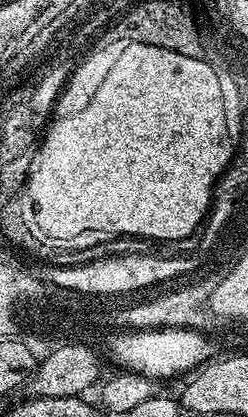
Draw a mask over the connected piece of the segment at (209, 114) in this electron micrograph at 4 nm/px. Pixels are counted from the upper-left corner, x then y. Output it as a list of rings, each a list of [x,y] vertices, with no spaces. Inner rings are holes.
[[[128,45],[128,46],[125,46],[125,48],[123,48],[123,50],[122,50],[122,52],[121,52],[121,53],[119,53],[119,54],[117,54],[117,56],[115,56],[115,57],[114,57],[114,58],[113,58],[113,61],[114,61],[114,66],[112,66],[112,67],[111,67],[111,69],[110,69],[110,70],[108,70],[108,71],[107,71],[107,73],[106,73],[106,78],[104,78],[104,79],[103,79],[103,81],[102,81],[102,82],[100,82],[100,83],[99,83],[99,85],[98,85],[98,90],[96,90],[96,91],[95,91],[95,93],[94,93],[94,98],[92,98],[92,99],[91,99],[91,101],[90,101],[90,102],[88,102],[88,103],[87,103],[87,105],[86,105],[86,106],[84,106],[84,107],[83,107],[83,109],[82,109],[82,110],[80,110],[80,111],[79,111],[79,113],[74,113],[74,114],[72,114],[72,115],[71,115],[71,117],[66,117],[66,118],[64,118],[64,119],[63,119],[63,121],[58,121],[58,122],[56,122],[56,123],[55,123],[55,125],[54,125],[54,126],[53,126],[53,124],[51,124],[51,125],[50,125],[50,126],[49,126],[49,128],[47,128],[47,129],[46,129],[46,130],[45,130],[45,133],[44,133],[44,136],[43,136],[43,137],[42,137],[42,138],[41,138],[41,141],[40,141],[40,144],[39,144],[39,147],[38,147],[38,152],[37,152],[37,153],[36,153],[36,155],[35,155],[35,159],[34,159],[34,162],[32,162],[32,164],[31,164],[31,169],[30,169],[30,173],[29,173],[29,176],[28,176],[28,177],[27,177],[27,178],[26,178],[26,180],[25,180],[25,184],[24,184],[24,197],[25,197],[25,200],[31,200],[31,201],[32,201],[32,202],[33,202],[33,209],[34,209],[34,210],[35,210],[35,211],[37,211],[37,213],[38,213],[38,225],[43,225],[43,226],[44,226],[44,227],[48,227],[48,228],[49,228],[49,229],[50,229],[50,230],[51,230],[51,231],[52,231],[52,235],[69,235],[69,234],[70,234],[70,233],[82,233],[82,232],[84,232],[84,231],[108,231],[108,232],[109,232],[109,233],[110,233],[110,234],[111,234],[111,235],[117,235],[117,236],[119,236],[119,237],[124,237],[124,236],[136,236],[136,237],[150,237],[150,238],[151,238],[151,239],[152,239],[152,240],[162,240],[162,241],[170,241],[170,240],[184,240],[184,239],[185,239],[185,237],[186,237],[186,236],[192,236],[192,235],[194,235],[194,234],[197,234],[197,233],[198,233],[198,232],[199,232],[199,229],[200,229],[200,226],[201,226],[201,225],[202,225],[202,224],[203,224],[203,222],[205,222],[205,221],[206,221],[206,220],[207,220],[207,217],[208,217],[208,214],[209,214],[209,213],[210,213],[210,212],[211,212],[211,208],[212,208],[212,194],[213,194],[213,193],[214,193],[214,192],[215,192],[215,182],[217,182],[217,181],[218,181],[218,179],[219,179],[219,178],[220,178],[220,177],[221,177],[221,176],[222,176],[222,174],[223,174],[223,173],[224,173],[224,172],[225,172],[225,171],[226,171],[226,169],[227,169],[227,168],[229,168],[229,166],[230,166],[230,163],[231,163],[231,158],[230,158],[230,156],[231,156],[231,153],[232,153],[232,147],[231,147],[231,151],[230,151],[230,137],[229,137],[229,135],[228,135],[228,134],[226,134],[226,102],[228,102],[228,97],[227,97],[227,95],[226,95],[226,93],[225,93],[225,92],[224,92],[224,89],[223,89],[223,86],[221,86],[221,85],[219,85],[219,83],[218,83],[218,76],[217,76],[217,75],[216,75],[216,73],[215,73],[215,71],[214,71],[214,70],[212,70],[212,69],[210,69],[210,65],[209,65],[209,64],[208,64],[208,62],[207,62],[207,61],[200,61],[200,60],[192,60],[192,59],[188,59],[188,58],[187,58],[187,57],[174,57],[174,56],[173,56],[173,55],[172,55],[172,54],[171,54],[171,53],[167,53],[167,52],[166,52],[166,51],[164,51],[164,50],[163,50],[163,49],[154,49],[154,50],[141,50],[141,49],[140,49],[140,48],[139,48],[139,47],[138,47],[138,45]]]

